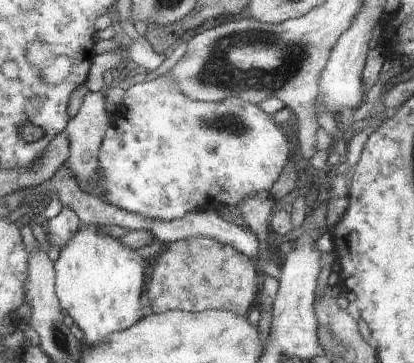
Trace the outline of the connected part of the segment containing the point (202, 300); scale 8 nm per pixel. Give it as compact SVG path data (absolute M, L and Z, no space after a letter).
M189 237L180 241L165 244L163 250L153 258L150 270L150 287L147 301L153 314L169 311L187 311L198 313L211 309L221 309L247 316L250 306L256 302L258 295L258 272L256 266L244 253L234 250L232 245L221 244L212 237Z

